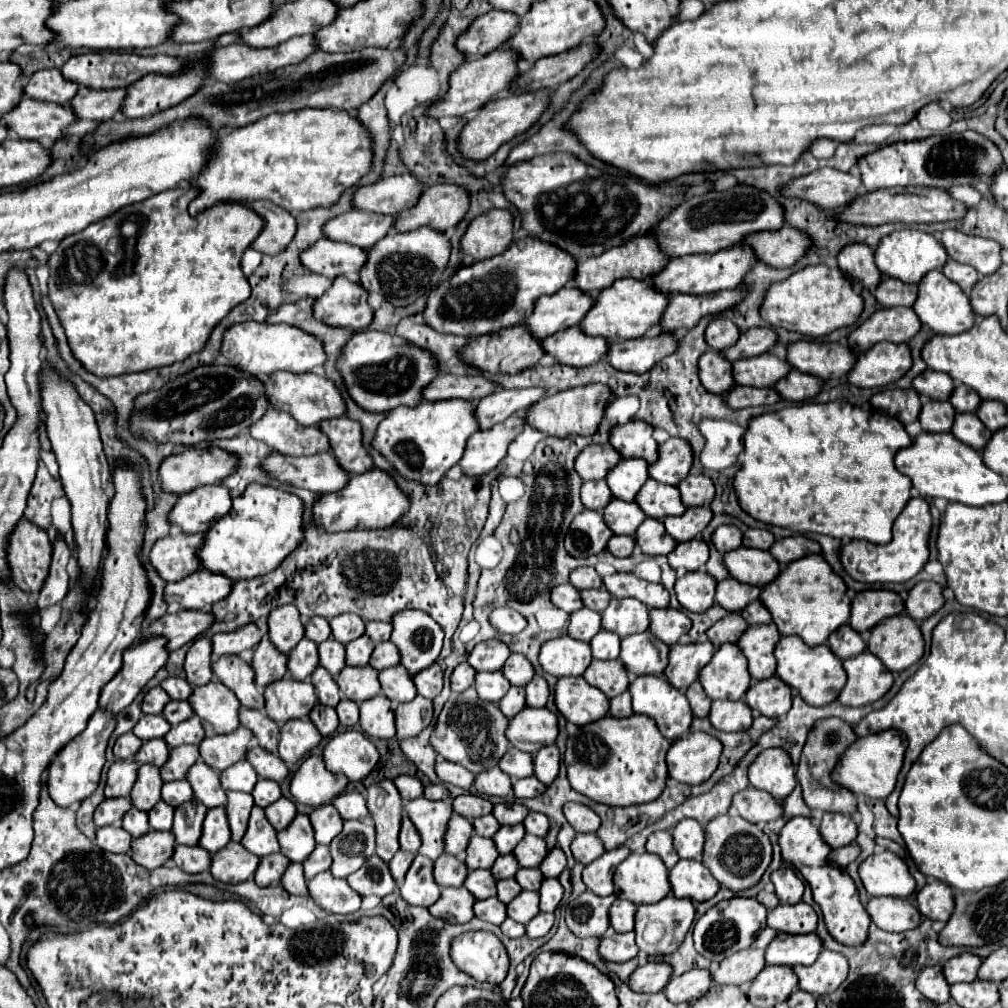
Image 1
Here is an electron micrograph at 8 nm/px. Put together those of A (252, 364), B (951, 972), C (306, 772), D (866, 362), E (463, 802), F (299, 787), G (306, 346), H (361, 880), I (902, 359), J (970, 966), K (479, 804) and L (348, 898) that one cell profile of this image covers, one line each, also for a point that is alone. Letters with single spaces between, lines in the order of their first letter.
A G
B J
C F
D I
E K
H
L

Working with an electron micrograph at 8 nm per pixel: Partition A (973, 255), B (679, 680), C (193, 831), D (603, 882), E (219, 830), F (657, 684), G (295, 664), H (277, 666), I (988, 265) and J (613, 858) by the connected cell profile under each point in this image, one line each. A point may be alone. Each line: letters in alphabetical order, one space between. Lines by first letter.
A I
B
C
D J
E
F
G
H

